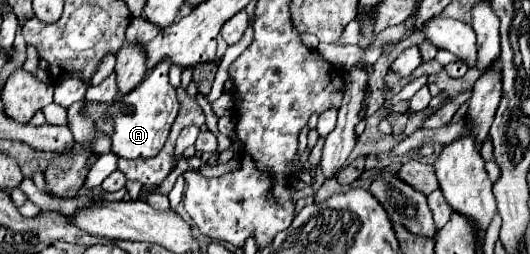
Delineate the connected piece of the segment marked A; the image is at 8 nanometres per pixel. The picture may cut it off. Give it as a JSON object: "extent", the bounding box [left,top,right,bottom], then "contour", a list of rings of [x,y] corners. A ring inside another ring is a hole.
{"extent":[81,59,179,159],"contour":[[[169,59],[159,61],[133,91],[121,95],[119,99],[115,99],[111,103],[85,101],[85,107],[81,111],[83,117],[87,117],[91,121],[111,119],[115,123],[115,131],[113,131],[113,153],[115,155],[127,157],[127,159],[153,157],[165,145],[165,141],[169,137],[169,129],[179,111],[179,101],[177,101],[175,89],[169,85],[169,79],[167,79],[169,67],[171,67]]]}

